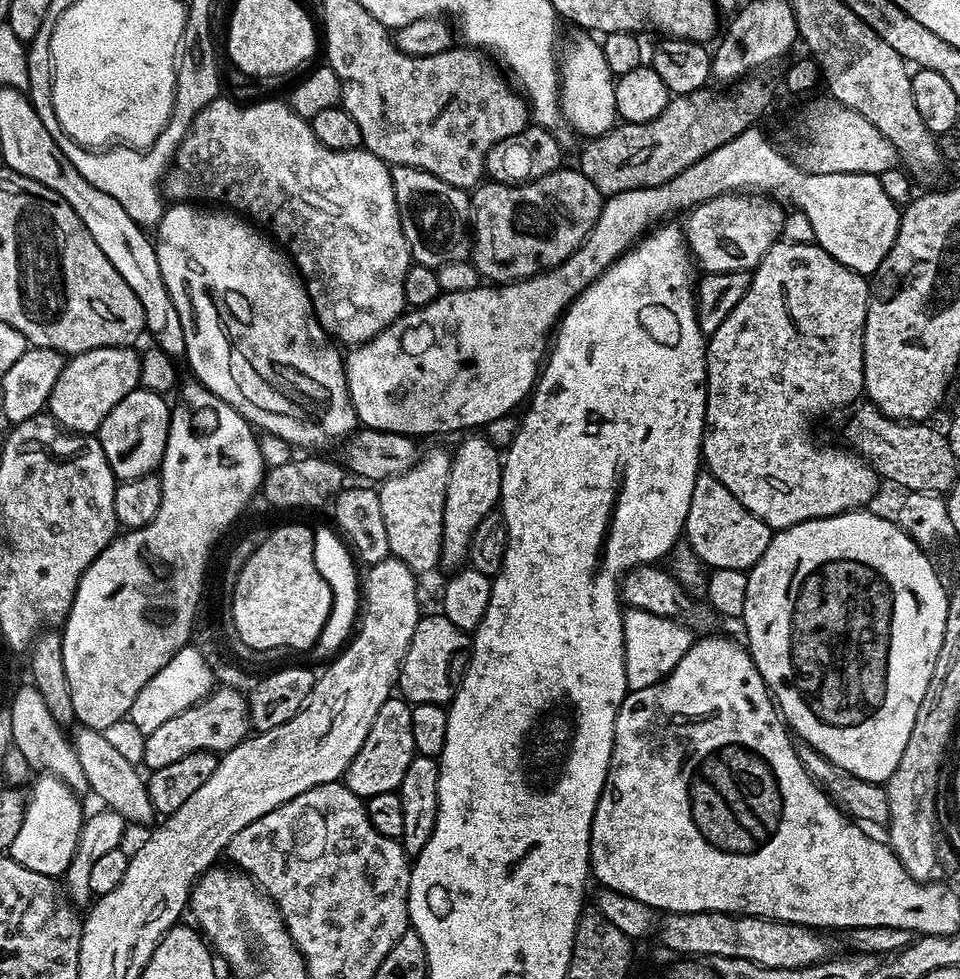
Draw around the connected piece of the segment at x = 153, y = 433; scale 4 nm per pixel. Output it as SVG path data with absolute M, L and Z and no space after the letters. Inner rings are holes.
M137 386L122 398L122 402L118 402L118 406L114 406L114 410L110 410L110 414L106 414L98 435L117 481L150 476L159 469L168 441L170 404L166 400L163 395Z

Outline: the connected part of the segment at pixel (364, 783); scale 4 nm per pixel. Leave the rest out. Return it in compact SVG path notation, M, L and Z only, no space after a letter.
M390 698L382 702L370 726L370 734L366 734L366 742L362 742L358 754L354 754L346 773L346 783L353 794L367 798L399 789L402 778L406 775L406 766L410 766L410 762L418 754L414 746L414 733L410 730L412 709L413 705L403 698Z

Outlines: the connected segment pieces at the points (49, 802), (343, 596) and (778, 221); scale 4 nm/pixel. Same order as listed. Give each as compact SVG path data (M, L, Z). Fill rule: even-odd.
M49 774L39 778L41 780L32 788L32 796L30 792L27 797L28 809L24 815L22 830L18 830L18 838L14 838L10 855L14 862L26 866L26 870L60 878L71 864L86 816L84 812L80 813L81 801L77 794L63 781Z
M331 527L329 528L315 529L314 532L314 566L332 591L332 609L325 619L322 634L316 639L314 649L314 655L320 660L325 659L324 661L335 657L349 643L350 633L358 620L358 605L362 600L362 584L358 576L356 580L357 561L349 545Z
M748 194L715 196L697 204L687 213L686 244L695 263L699 267L701 264L705 273L748 272L755 269L770 246L781 239L785 209L756 208L751 198Z

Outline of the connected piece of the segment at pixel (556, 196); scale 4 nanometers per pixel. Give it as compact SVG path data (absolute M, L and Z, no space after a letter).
M567 166L525 184L481 183L470 199L474 225L470 260L488 279L485 281L497 285L539 276L570 258L590 234L602 203L594 182Z

